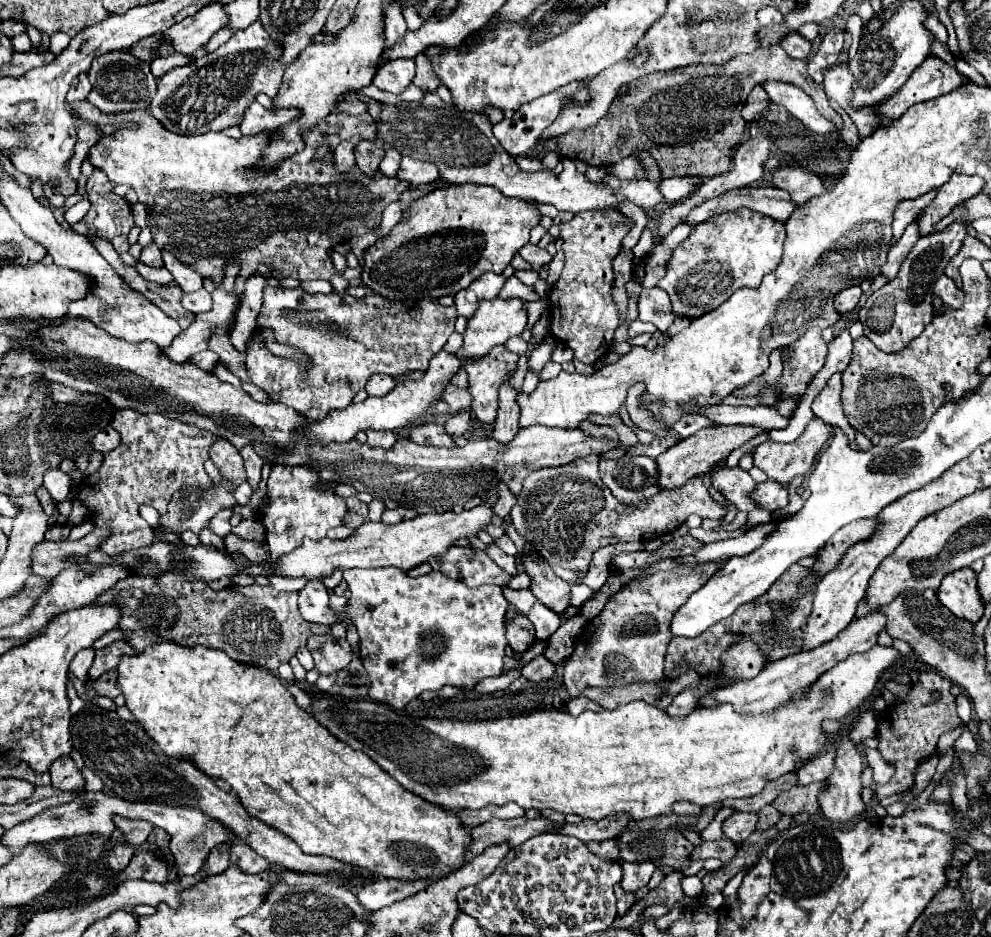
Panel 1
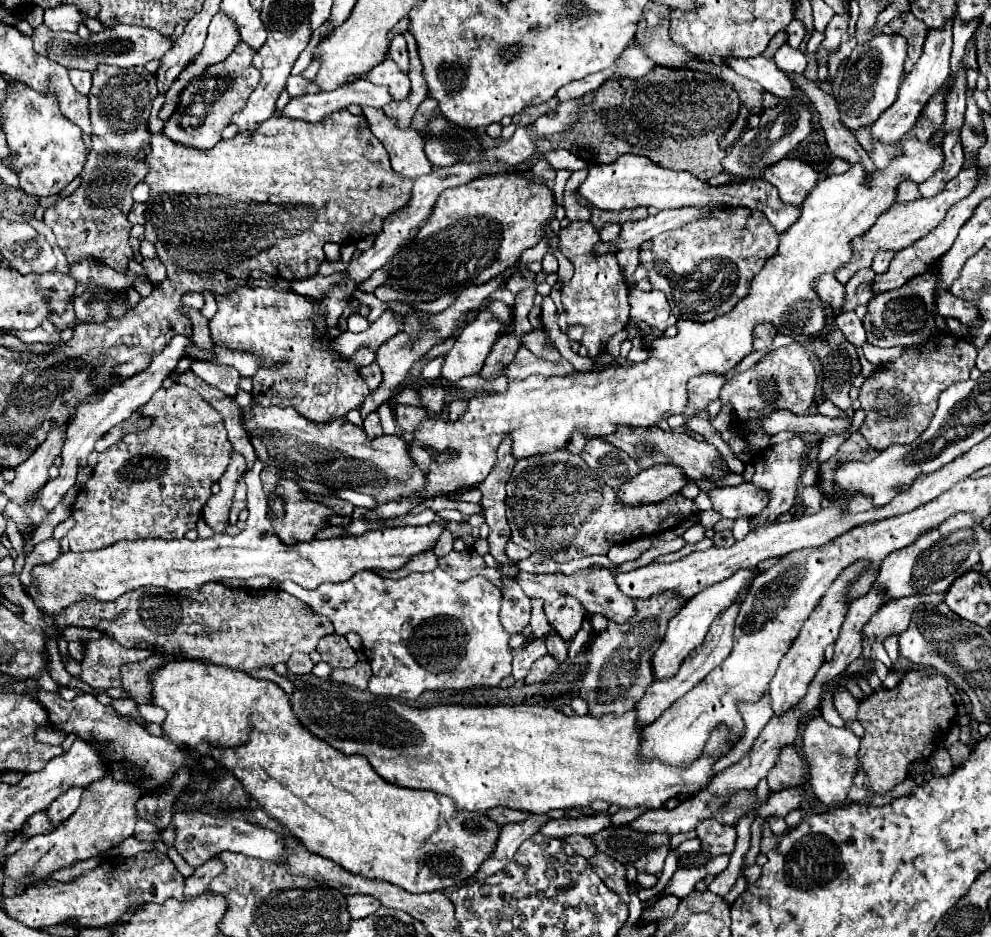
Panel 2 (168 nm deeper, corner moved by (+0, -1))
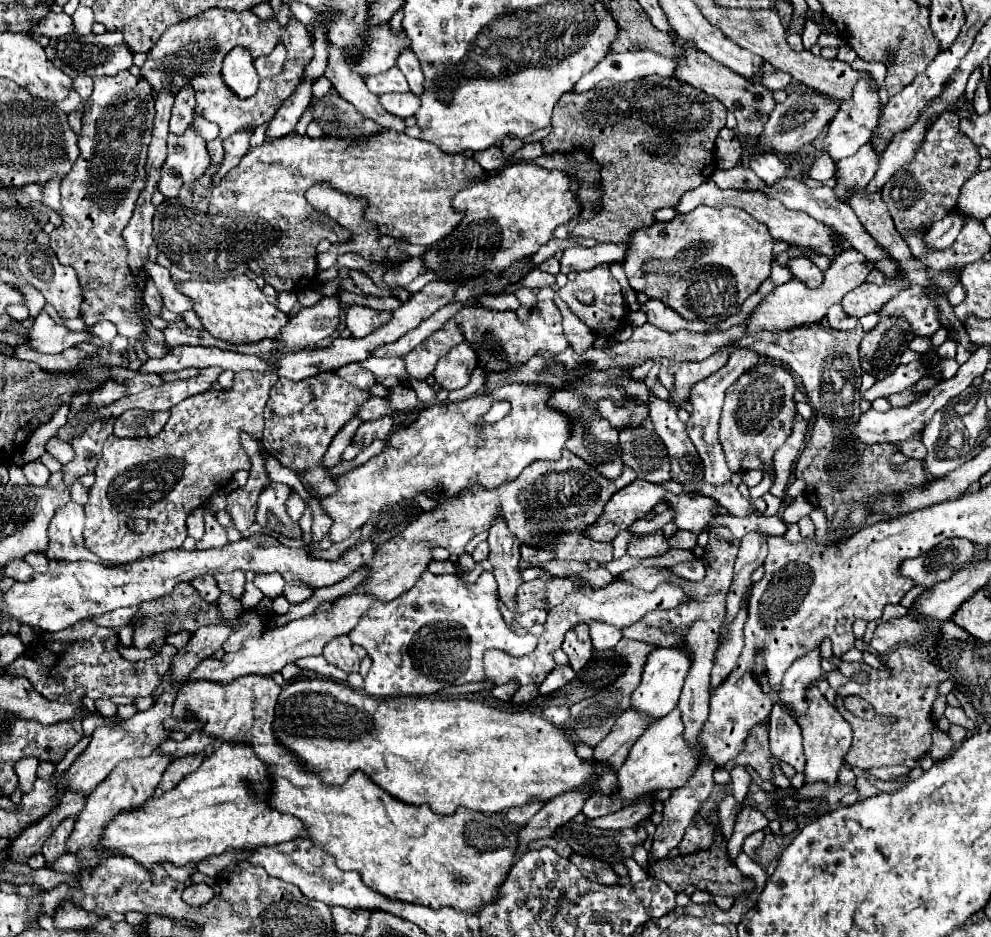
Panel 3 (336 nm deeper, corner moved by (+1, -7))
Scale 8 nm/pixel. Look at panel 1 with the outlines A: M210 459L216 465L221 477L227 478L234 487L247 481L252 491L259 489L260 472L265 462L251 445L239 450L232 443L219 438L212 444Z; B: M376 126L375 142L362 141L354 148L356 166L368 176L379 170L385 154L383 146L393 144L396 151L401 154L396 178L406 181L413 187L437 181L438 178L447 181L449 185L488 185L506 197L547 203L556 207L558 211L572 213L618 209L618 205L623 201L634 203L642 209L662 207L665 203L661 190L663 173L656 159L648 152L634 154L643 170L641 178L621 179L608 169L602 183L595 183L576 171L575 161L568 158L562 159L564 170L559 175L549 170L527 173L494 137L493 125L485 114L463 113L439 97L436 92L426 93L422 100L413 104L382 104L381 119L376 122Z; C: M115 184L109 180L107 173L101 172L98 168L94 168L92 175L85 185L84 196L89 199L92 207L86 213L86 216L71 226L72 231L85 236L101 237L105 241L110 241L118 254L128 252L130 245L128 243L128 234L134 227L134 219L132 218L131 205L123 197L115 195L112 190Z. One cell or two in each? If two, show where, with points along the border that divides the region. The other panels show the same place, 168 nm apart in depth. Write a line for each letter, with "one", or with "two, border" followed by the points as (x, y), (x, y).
A: two, border (240, 450), (239, 455), (243, 461), (247, 480)
B: two, border (401, 156), (406, 155), (431, 162), (438, 170), (439, 177)
C: one

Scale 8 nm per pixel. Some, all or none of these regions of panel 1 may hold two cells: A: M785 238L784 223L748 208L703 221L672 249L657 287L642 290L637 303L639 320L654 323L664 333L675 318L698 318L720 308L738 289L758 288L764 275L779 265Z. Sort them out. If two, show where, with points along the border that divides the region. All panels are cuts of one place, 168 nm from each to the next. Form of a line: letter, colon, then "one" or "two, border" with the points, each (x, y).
A: two, border (657, 287), (659, 286), (667, 294), (671, 305), (671, 313), (675, 317)

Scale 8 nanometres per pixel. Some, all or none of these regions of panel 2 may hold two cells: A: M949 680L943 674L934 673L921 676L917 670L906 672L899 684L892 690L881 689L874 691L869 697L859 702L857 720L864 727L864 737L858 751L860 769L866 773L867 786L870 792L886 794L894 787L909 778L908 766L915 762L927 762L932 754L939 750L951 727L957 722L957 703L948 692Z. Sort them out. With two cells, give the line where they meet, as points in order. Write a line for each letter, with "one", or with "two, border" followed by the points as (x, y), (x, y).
A: one

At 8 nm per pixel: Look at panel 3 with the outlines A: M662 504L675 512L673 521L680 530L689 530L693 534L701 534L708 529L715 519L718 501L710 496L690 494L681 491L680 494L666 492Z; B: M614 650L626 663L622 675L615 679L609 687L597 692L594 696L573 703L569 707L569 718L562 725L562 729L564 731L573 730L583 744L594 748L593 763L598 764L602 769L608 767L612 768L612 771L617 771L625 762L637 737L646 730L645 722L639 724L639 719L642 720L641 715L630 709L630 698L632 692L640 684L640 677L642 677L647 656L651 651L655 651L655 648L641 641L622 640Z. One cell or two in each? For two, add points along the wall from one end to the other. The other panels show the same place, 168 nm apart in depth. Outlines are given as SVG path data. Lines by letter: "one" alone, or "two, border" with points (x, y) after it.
A: one
B: two, border (629, 709), (625, 709), (614, 720), (609, 731), (594, 747)

